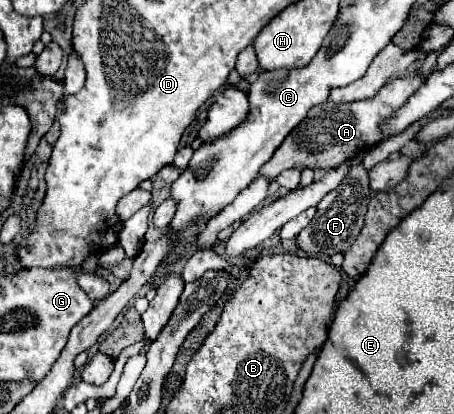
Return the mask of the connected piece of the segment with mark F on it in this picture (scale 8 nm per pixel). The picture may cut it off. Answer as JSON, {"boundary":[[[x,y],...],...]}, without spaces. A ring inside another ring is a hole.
{"boundary":[[[353,164],[349,168],[347,176],[339,182],[339,186],[335,190],[331,190],[331,194],[327,194],[317,204],[315,218],[297,236],[297,246],[311,256],[323,258],[325,262],[329,262],[329,258],[333,254],[345,252],[355,242],[355,238],[359,236],[359,232],[363,228],[363,220],[365,220],[371,196],[373,196],[373,190],[369,186],[369,172],[365,170],[363,164]]]}

